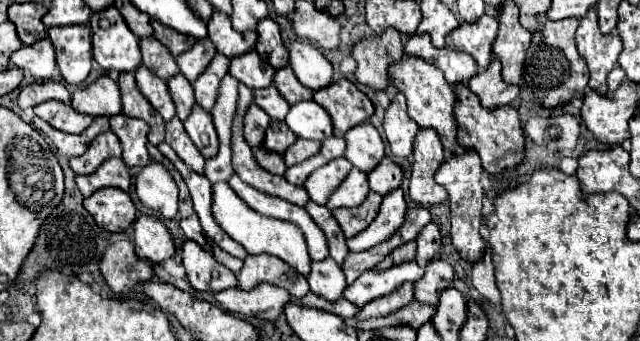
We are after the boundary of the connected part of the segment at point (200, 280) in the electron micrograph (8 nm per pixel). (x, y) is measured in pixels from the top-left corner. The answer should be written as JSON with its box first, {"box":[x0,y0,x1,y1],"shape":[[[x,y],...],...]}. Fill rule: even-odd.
{"box":[182,240,238,292],"shape":[[[192,240],[182,242],[182,264],[190,284],[198,292],[220,292],[238,286],[236,276]]]}

